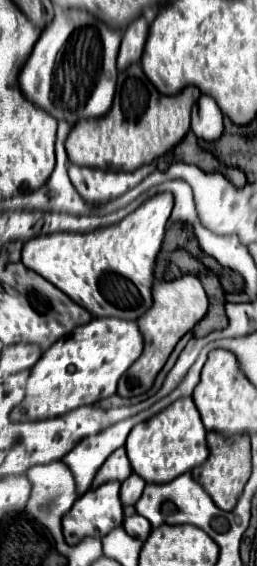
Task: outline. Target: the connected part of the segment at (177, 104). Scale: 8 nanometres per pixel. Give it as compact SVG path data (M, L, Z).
M131 65L119 73L113 109L99 119L79 121L65 143L71 163L85 167L103 167L105 171L135 171L153 163L173 149L189 131L189 113L199 99L197 87L185 87L183 93L165 97L145 77L141 65Z

